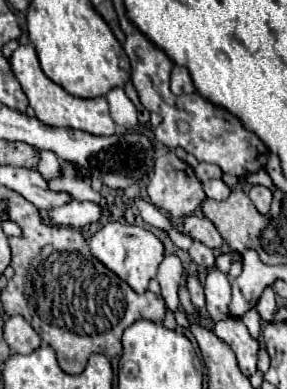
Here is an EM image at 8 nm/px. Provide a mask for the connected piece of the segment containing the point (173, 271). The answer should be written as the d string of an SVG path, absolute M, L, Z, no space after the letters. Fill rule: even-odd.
M165 255L163 263L159 265L157 281L161 285L161 297L167 305L167 309L177 311L179 307L179 297L177 297L177 287L185 281L183 275L183 265L177 255Z

